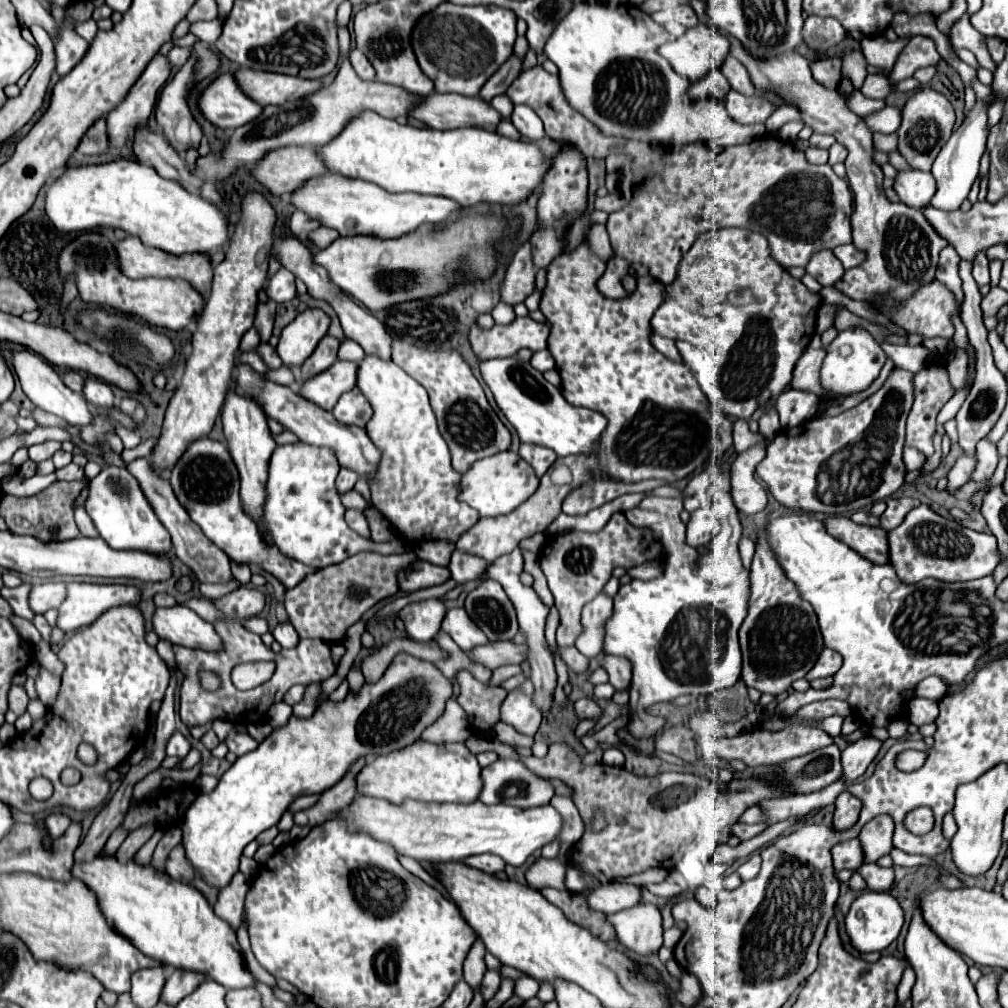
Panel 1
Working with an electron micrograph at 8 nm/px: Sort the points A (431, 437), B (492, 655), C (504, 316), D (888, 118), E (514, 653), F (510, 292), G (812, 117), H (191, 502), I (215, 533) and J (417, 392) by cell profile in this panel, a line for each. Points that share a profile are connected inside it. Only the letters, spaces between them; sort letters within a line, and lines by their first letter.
A J
B E
C
D
F
G
H I

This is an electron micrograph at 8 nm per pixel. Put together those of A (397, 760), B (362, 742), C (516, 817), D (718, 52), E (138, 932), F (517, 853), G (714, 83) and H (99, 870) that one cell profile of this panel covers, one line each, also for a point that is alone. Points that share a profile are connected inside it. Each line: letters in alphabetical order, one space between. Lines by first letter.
A
B
C F
D
E H
G

